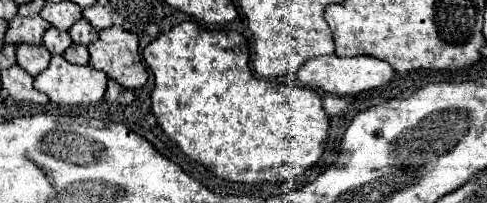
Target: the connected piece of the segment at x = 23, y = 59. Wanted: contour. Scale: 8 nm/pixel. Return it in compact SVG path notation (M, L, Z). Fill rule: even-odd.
M19 45L17 47L17 63L37 77L51 61L51 53L43 45Z

